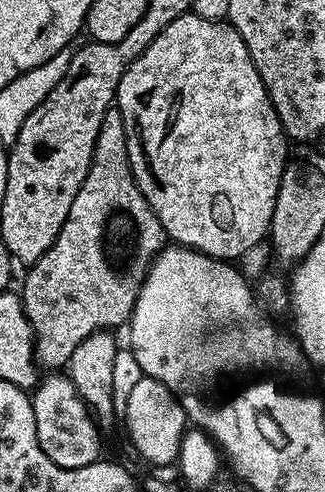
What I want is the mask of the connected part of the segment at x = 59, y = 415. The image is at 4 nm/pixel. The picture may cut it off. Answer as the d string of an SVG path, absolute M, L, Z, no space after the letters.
M53 372L40 379L39 385L32 391L33 411L35 412L35 436L39 436L39 448L47 452L47 460L59 464L59 468L83 468L87 464L98 461L101 454L101 434L98 423L90 409L86 406L75 384L64 373Z

